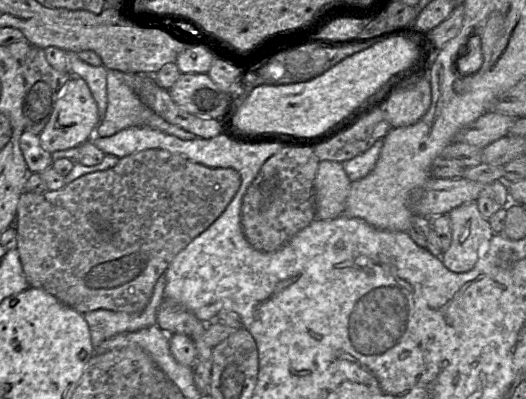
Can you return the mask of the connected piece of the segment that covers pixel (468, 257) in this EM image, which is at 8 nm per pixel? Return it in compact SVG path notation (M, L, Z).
M476 201L452 209L448 216L452 228L452 241L442 255L443 264L456 273L470 271L479 259L479 248L486 243L488 246L495 232L489 219L480 213Z

